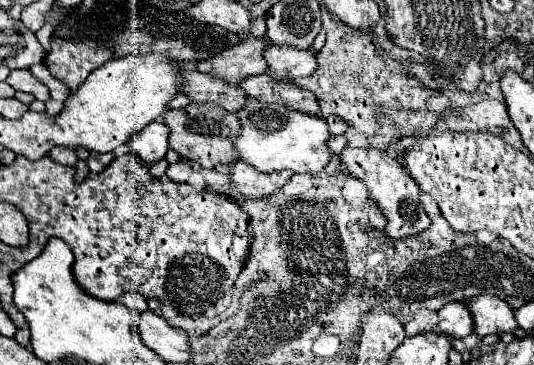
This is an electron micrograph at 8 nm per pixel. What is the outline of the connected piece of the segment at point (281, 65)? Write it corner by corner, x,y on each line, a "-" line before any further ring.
268,46
262,56
268,64
266,74
276,82
310,76
316,70
316,54
312,52
312,48
300,52
296,48

